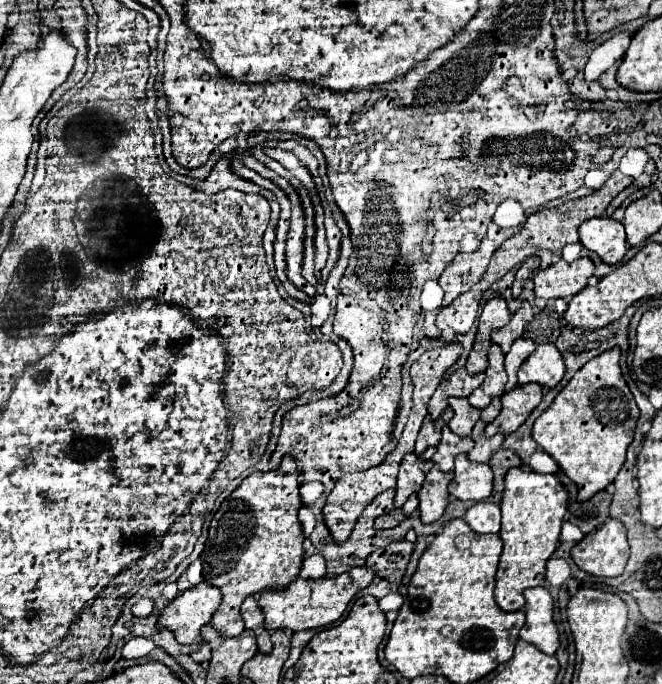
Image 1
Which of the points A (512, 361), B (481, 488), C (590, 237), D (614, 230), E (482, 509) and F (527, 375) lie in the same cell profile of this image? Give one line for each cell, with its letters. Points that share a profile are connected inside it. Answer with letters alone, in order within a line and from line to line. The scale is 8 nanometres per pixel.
A
B
C D
E
F

